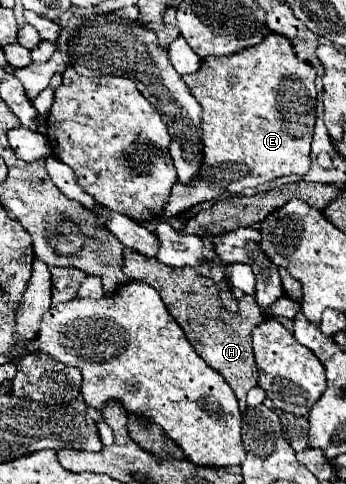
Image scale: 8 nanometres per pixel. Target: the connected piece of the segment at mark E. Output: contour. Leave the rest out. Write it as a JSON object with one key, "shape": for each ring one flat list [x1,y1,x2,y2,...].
{"shape":[[270,33,262,43,242,49,226,57,206,57,202,65,192,75,182,75,184,83,192,95,202,105,202,125,204,125,204,167,200,177,190,185,176,183,170,193,170,203,164,207,158,219,182,213,198,203,210,201,222,193,240,193,246,187,258,187,282,175,304,175,310,169,310,143,316,123,316,69,296,57,292,43]]}

